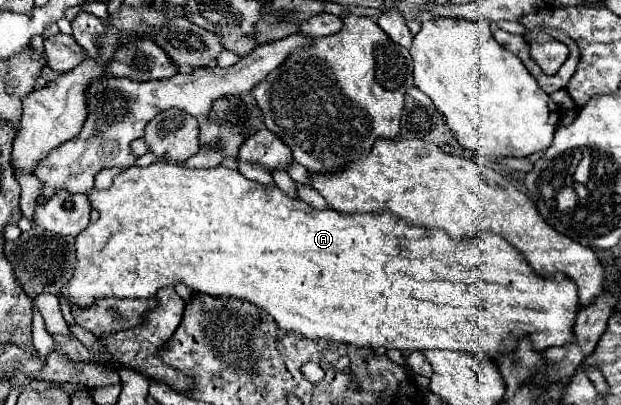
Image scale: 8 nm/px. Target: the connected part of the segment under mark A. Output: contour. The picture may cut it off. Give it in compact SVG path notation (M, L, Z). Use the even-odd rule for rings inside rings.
M156 162L146 168L142 166L130 166L124 168L116 178L114 184L108 190L92 188L88 192L90 206L98 212L98 220L90 222L84 232L76 236L76 266L74 276L62 286L60 294L66 298L68 306L76 308L90 308L100 298L156 298L156 292L160 288L176 286L178 282L186 284L194 292L204 292L214 298L240 298L246 300L262 310L266 310L276 324L282 330L300 332L306 338L312 340L334 340L342 344L352 346L366 346L366 348L398 348L402 352L408 350L428 350L428 348L440 348L440 350L462 350L470 352L480 358L494 360L498 354L506 350L514 350L514 342L522 334L530 334L534 350L542 352L550 346L562 346L566 342L572 342L572 326L578 314L578 296L576 296L576 284L568 280L566 276L558 274L554 278L542 278L538 276L528 262L510 246L504 238L498 234L480 234L470 240L452 240L442 230L426 230L426 228L414 228L398 220L396 216L390 216L388 212L376 212L376 214L340 214L336 210L316 210L308 206L302 200L294 200L286 196L280 188L268 188L254 180L244 178L238 170L230 170L224 166L216 168L186 168L178 164L166 164Z

